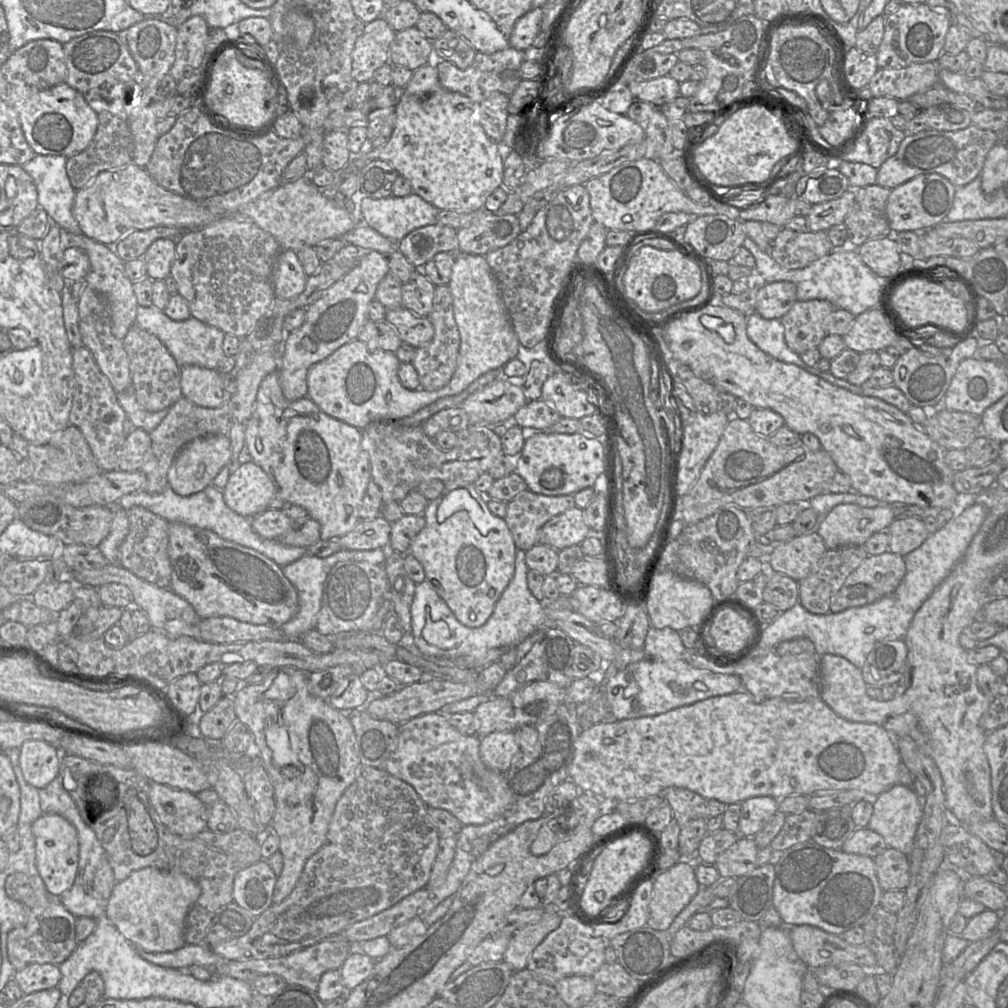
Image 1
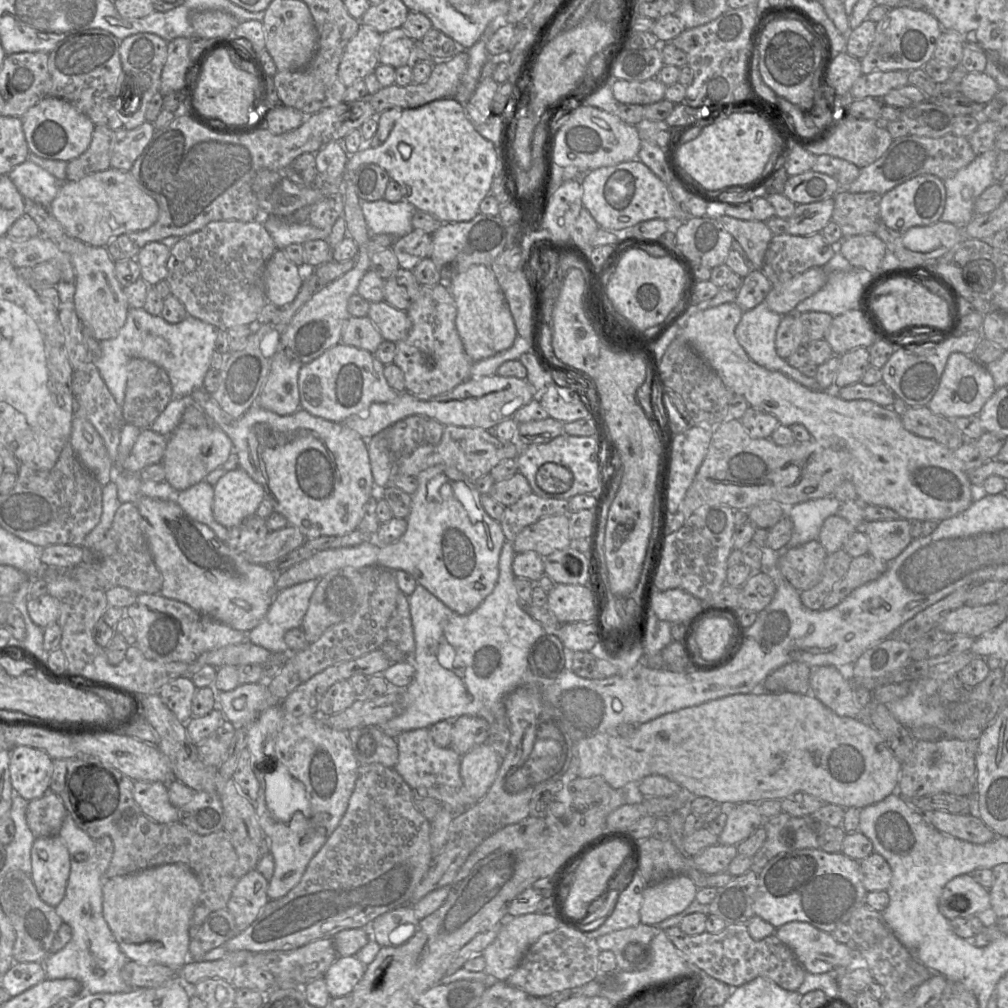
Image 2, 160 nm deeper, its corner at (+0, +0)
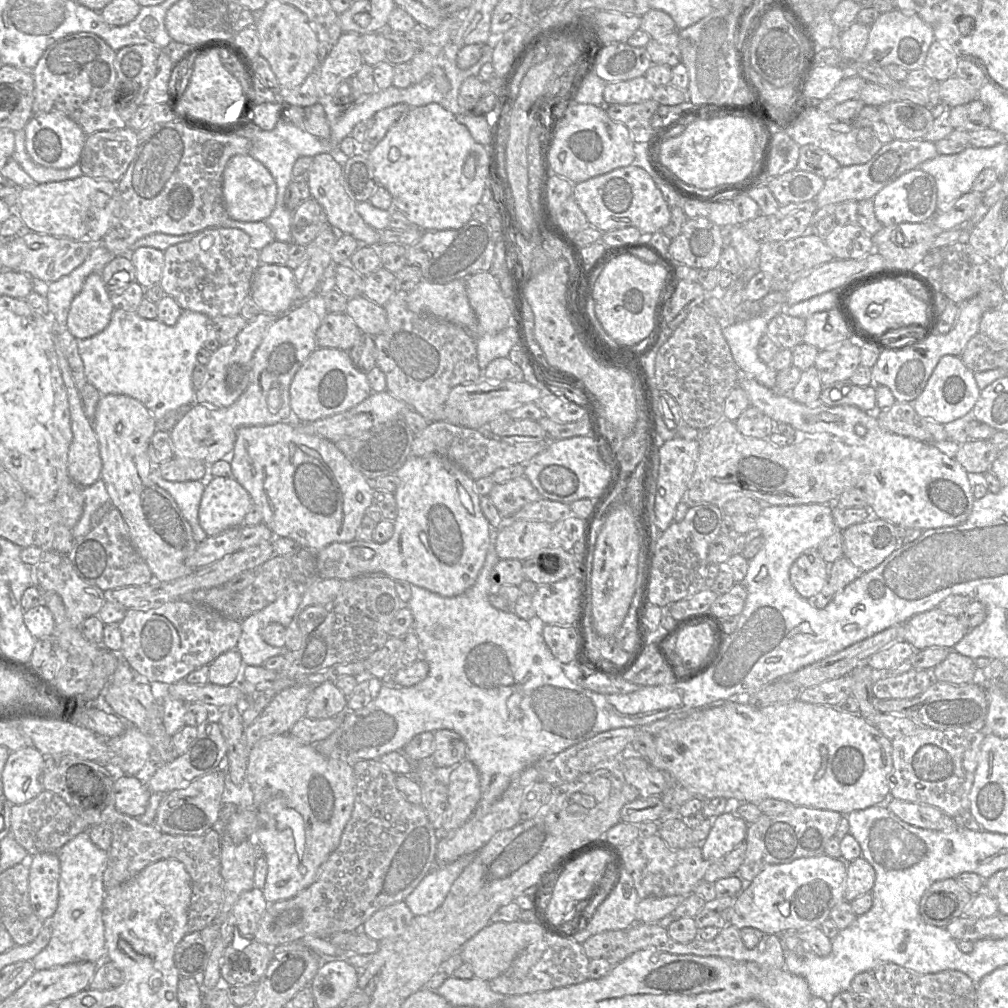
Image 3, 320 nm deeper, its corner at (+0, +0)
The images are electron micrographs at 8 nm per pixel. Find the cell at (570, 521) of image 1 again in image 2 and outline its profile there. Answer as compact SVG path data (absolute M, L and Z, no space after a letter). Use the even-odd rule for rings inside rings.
M569 515L545 516L525 527L512 542L515 553L535 551L547 556L572 544Z

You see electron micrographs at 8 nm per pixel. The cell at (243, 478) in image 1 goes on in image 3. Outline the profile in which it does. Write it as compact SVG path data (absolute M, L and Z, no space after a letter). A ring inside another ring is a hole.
M208 477L202 494L198 519L208 537L240 527L252 506L248 492L234 479Z

